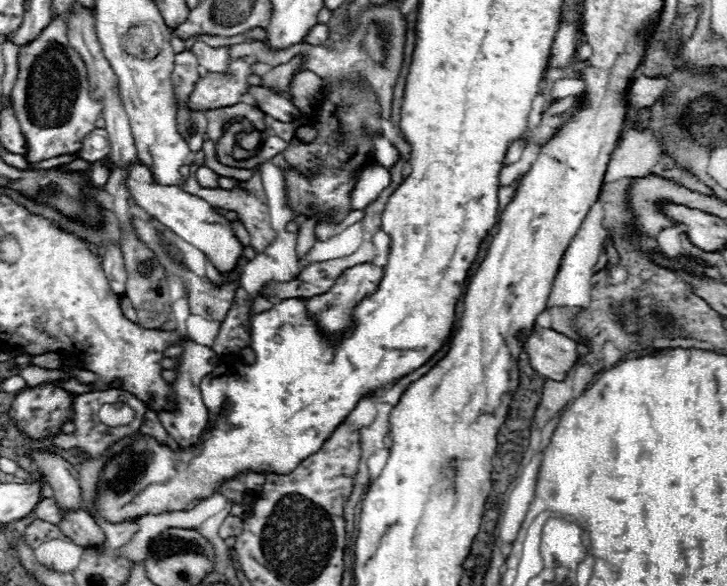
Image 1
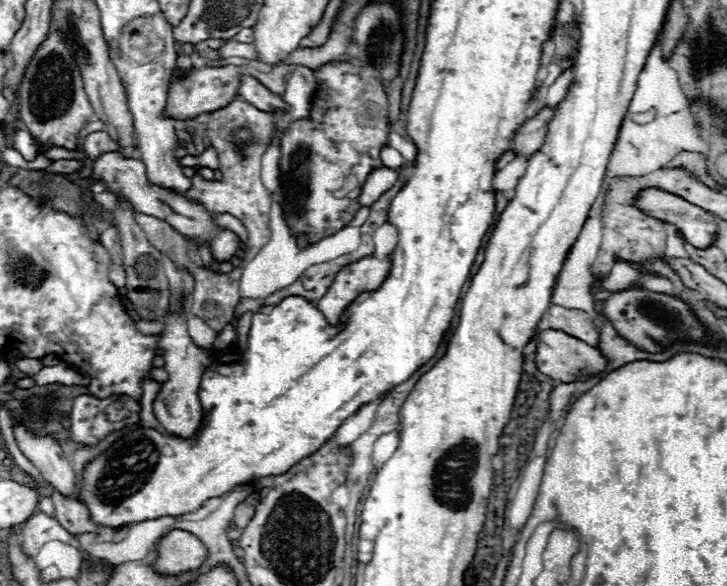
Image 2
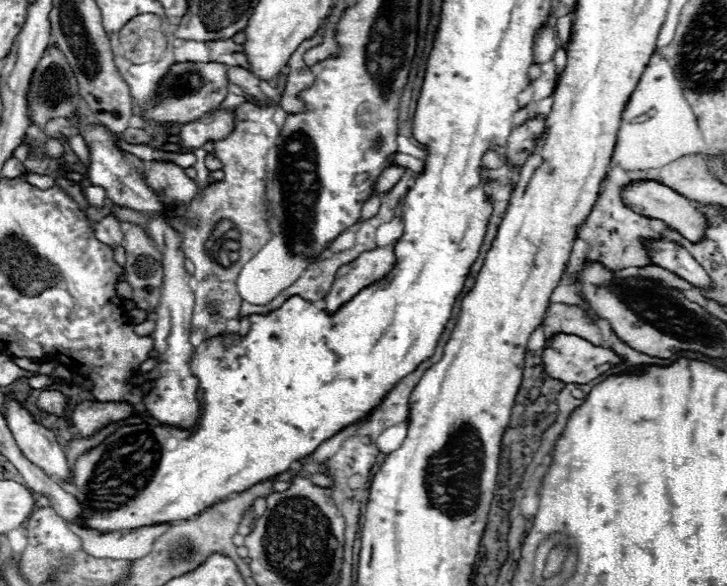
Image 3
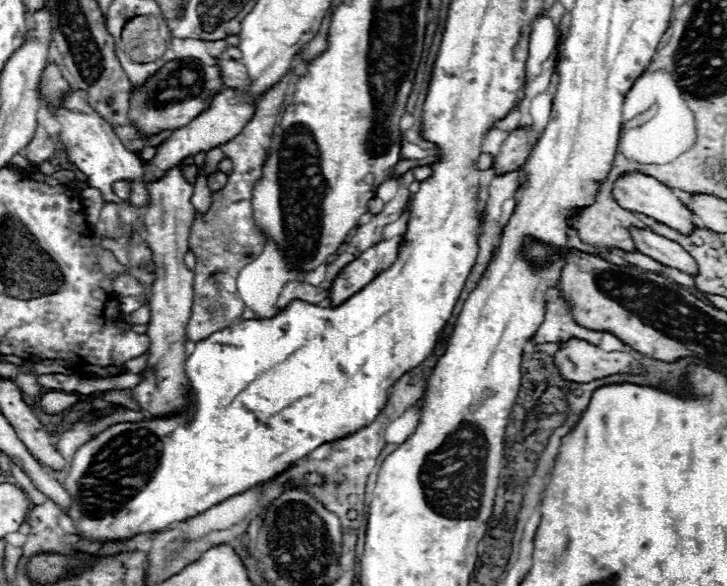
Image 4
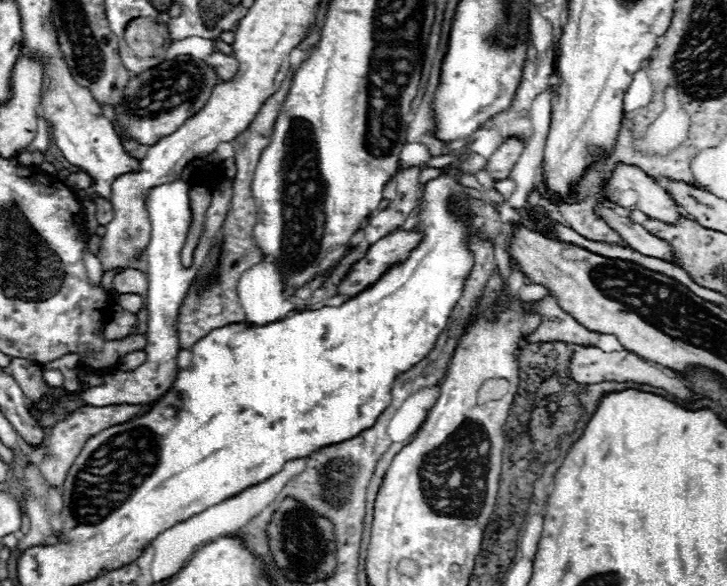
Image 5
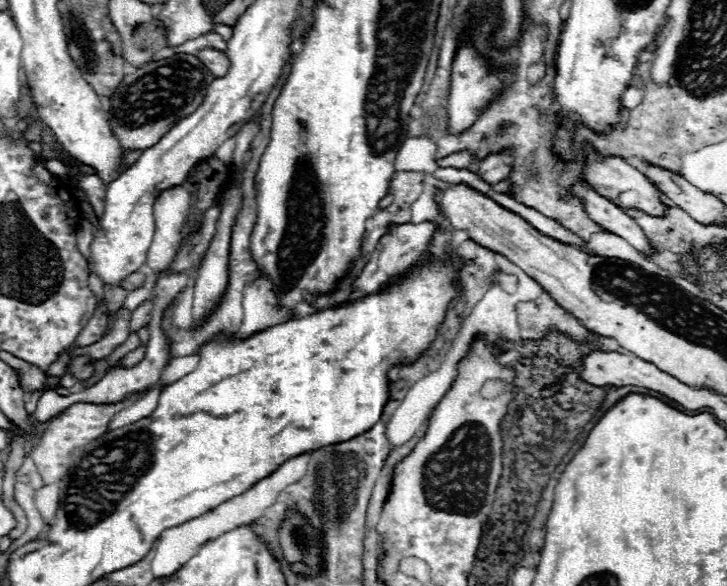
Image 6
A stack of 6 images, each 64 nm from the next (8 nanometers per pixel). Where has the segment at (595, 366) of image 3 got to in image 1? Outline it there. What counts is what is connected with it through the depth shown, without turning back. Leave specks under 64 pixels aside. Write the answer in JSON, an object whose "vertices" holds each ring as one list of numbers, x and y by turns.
{"vertices":[[538,324,524,340,524,350,530,358,530,366,552,380,564,380,578,358,578,344,574,340,554,330,540,328]]}

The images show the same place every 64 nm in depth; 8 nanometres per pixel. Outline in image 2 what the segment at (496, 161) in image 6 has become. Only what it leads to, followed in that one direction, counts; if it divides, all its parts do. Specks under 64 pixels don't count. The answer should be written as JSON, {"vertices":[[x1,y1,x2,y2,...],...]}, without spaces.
{"vertices":[[552,106,552,108,544,108,536,118,528,120,528,122,516,132,512,150,514,150,516,154,520,154,520,156,534,154,534,152,542,146,542,142,544,142,544,138,546,138,548,122,552,120,554,112,556,112,556,106]]}

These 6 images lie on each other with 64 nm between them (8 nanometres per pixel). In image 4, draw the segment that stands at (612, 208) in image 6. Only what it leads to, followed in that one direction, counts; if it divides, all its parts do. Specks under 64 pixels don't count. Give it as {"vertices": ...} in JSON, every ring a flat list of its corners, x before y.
{"vertices":[[638,228,632,230,632,240,642,254,650,256,652,260,660,262,662,266,676,268,690,276,698,274,698,266,696,266,694,258,680,244,676,244,664,236,658,236,650,230,638,230]]}

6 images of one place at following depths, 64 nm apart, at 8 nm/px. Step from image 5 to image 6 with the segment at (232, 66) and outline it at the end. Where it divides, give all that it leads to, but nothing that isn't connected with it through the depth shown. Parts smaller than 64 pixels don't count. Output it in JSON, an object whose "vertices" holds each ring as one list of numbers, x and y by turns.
{"vertices":[[200,50,200,52,198,52,198,58,204,62,204,66,206,66,216,78,226,76,226,72,228,72,228,68,230,68,230,60,228,60,226,54,220,52,220,50]]}

